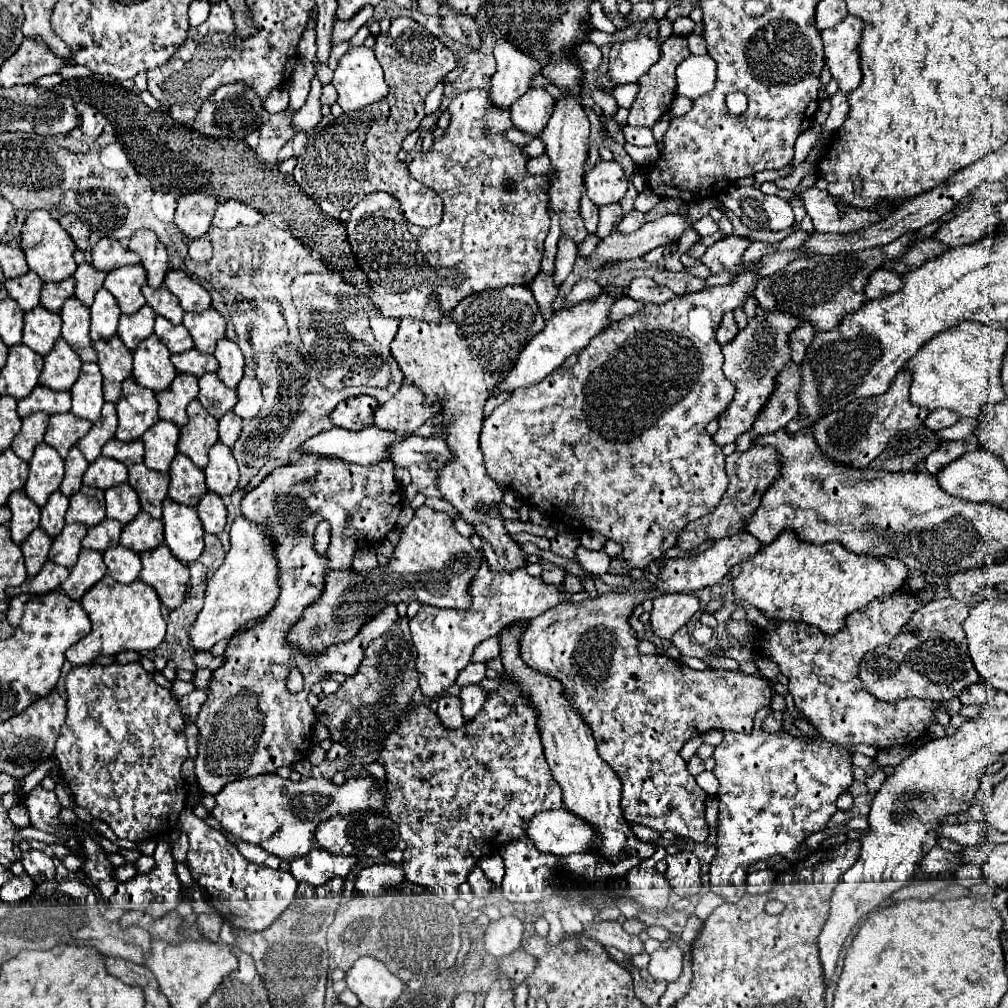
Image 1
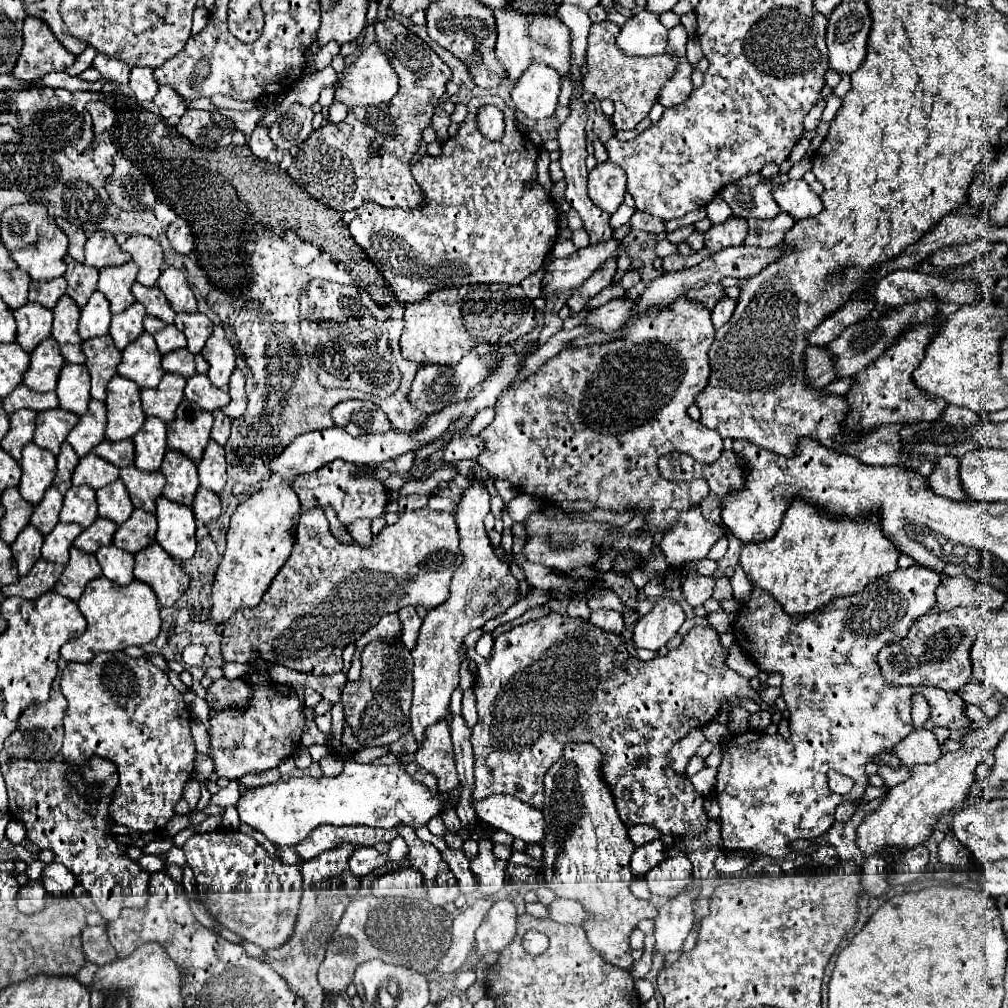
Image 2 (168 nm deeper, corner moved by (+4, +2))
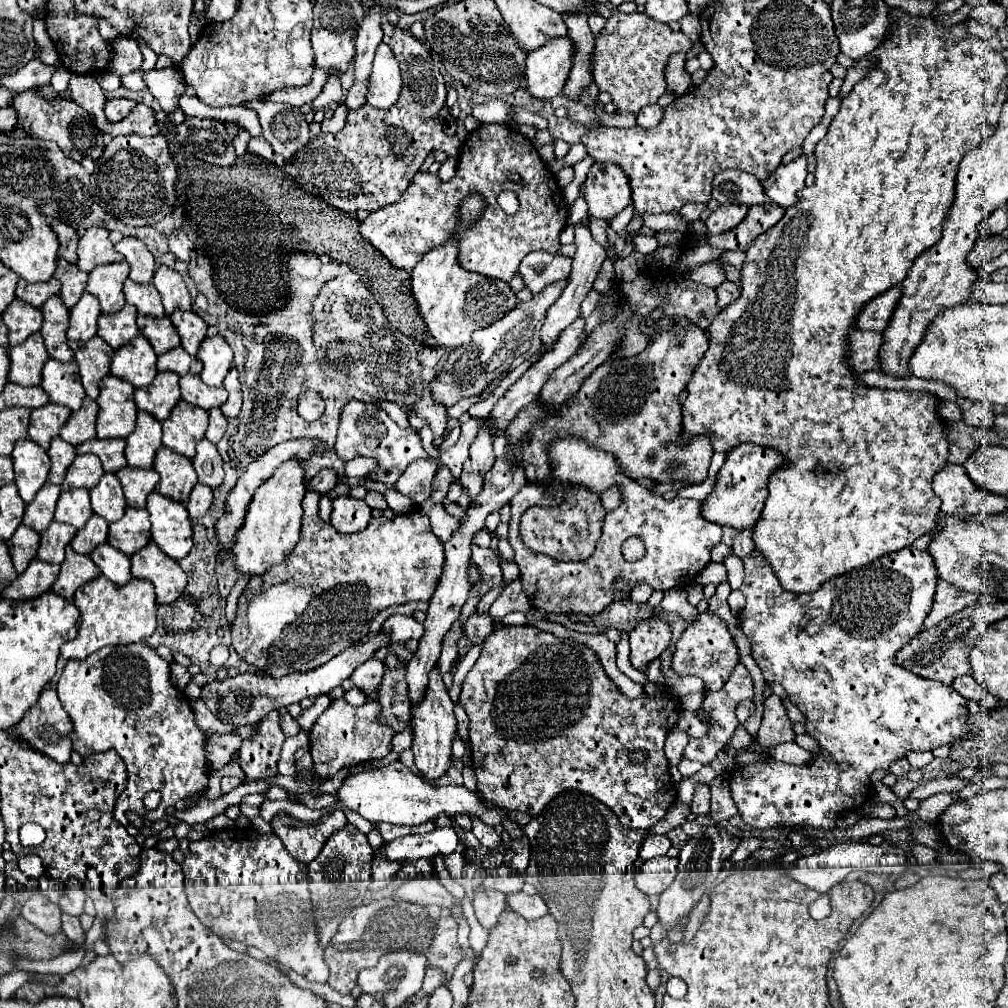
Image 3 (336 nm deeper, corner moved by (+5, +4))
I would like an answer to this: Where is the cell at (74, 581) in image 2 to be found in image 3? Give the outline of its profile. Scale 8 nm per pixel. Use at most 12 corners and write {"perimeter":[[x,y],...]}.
{"perimeter":[[66,547],[56,595],[72,599],[78,587],[96,579],[100,569],[88,555]]}

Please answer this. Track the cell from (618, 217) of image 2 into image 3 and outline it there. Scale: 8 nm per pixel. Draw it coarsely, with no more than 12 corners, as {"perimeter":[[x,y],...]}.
{"perimeter":[[590,219],[590,233],[596,243],[610,249],[604,219]]}

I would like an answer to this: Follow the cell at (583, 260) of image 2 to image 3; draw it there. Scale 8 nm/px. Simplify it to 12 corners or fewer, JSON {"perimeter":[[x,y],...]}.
{"perimeter":[[532,251],[518,275],[532,293],[566,279],[570,259]]}

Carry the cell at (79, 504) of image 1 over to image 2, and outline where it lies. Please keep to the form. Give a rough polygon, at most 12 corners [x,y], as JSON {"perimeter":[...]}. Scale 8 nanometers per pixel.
{"perimeter":[[71,487],[65,493],[61,523],[85,529],[99,517],[95,491]]}

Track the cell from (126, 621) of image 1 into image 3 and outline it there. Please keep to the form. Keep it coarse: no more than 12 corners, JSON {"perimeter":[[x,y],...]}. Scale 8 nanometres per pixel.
{"perimeter":[[100,575],[76,591],[76,639],[64,659],[146,641],[156,629],[154,587]]}

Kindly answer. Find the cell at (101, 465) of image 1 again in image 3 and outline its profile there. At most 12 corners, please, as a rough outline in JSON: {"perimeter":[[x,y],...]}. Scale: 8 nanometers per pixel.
{"perimeter":[[92,453],[78,455],[68,467],[62,491],[92,489],[104,475]]}

